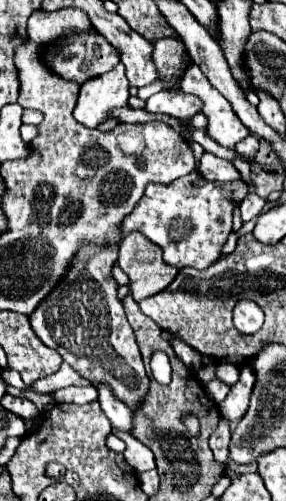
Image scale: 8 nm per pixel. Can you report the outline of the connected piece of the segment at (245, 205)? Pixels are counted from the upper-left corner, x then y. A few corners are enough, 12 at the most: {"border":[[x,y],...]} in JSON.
{"border":[[248,192],[240,202],[242,220],[256,218],[264,208],[258,194]]}

